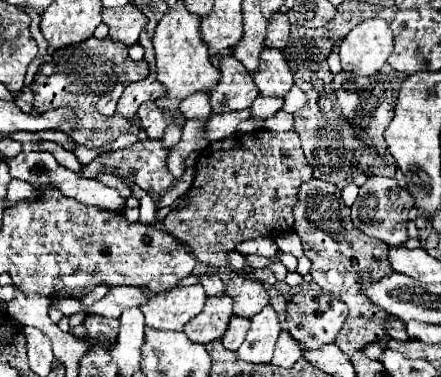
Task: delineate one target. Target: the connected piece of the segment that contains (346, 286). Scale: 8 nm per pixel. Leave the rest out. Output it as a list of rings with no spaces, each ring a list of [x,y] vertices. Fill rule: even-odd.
[[[310,179],[302,183],[298,193],[298,203],[294,207],[294,231],[302,241],[304,255],[312,261],[312,277],[314,281],[336,299],[344,301],[350,309],[350,315],[338,333],[336,345],[346,355],[354,355],[362,351],[370,343],[380,343],[388,339],[386,327],[392,321],[398,321],[394,315],[388,315],[382,307],[374,305],[366,293],[362,291],[362,281],[380,281],[394,273],[388,261],[388,245],[376,239],[366,237],[360,229],[356,229],[350,221],[350,207],[344,205],[340,189],[332,183]]]

